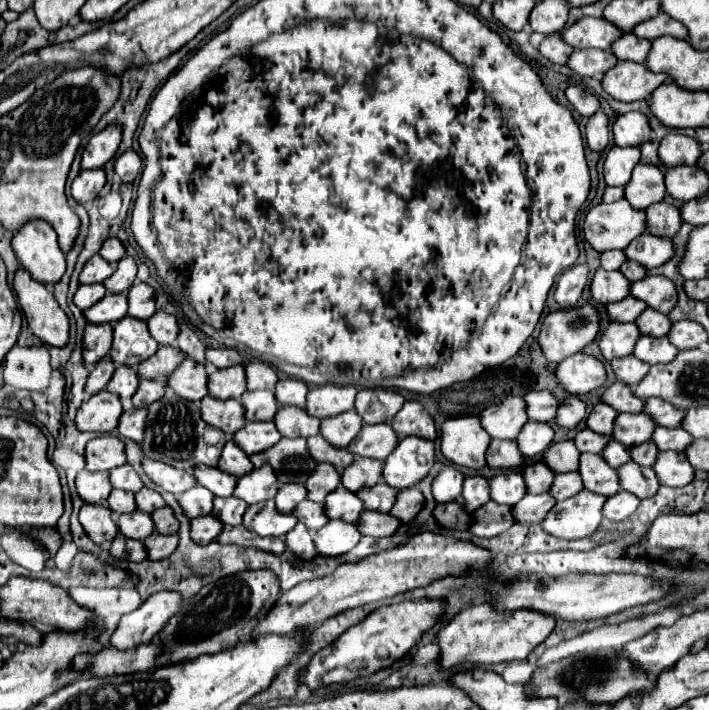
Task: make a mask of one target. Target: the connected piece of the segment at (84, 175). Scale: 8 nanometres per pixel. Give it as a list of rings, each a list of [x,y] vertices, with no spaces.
[[[102,169],[80,171],[80,175],[72,181],[72,197],[76,203],[86,205],[96,199],[96,195],[102,191],[104,185],[106,185],[106,177]]]

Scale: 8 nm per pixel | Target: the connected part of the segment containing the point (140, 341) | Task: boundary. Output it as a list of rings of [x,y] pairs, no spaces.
[[[122,317],[114,323],[114,341],[110,357],[114,365],[128,365],[136,369],[144,359],[152,357],[158,343],[150,337],[146,321],[136,321],[134,317]]]

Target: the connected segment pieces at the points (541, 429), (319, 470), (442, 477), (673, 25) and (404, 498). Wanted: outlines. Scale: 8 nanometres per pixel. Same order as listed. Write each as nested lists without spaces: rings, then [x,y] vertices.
[[[528,421],[528,425],[524,425],[524,429],[520,431],[520,437],[516,437],[516,443],[524,457],[538,457],[550,447],[552,437],[554,431],[548,423]]]
[[[320,463],[316,465],[316,469],[308,475],[306,481],[306,489],[308,489],[308,499],[316,501],[316,503],[324,503],[326,495],[332,493],[332,489],[336,489],[340,485],[340,475],[334,469],[334,465],[328,463]]]
[[[446,465],[436,475],[436,479],[432,481],[432,497],[434,497],[434,501],[436,503],[456,501],[460,497],[462,481],[464,481],[464,473],[454,465]]]
[[[658,13],[656,17],[648,19],[648,21],[642,21],[638,23],[632,33],[636,37],[642,37],[642,39],[648,39],[648,41],[654,41],[662,35],[672,35],[676,39],[686,39],[688,37],[688,31],[684,29],[684,25],[680,25],[680,21],[674,21],[672,17],[668,17],[666,13]]]
[[[412,487],[396,493],[396,505],[390,509],[390,513],[392,517],[400,517],[400,521],[404,523],[412,523],[422,507],[424,507],[424,497],[416,487]]]

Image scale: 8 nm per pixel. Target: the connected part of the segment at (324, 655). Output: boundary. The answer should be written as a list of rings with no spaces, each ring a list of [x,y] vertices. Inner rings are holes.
[[[404,599],[400,603],[394,603],[370,613],[364,621],[344,631],[334,643],[320,649],[312,657],[308,667],[300,673],[298,681],[310,689],[318,689],[322,685],[348,683],[348,681],[354,681],[356,677],[368,677],[384,667],[390,667],[392,663],[400,661],[420,641],[422,633],[436,623],[438,615],[442,615],[444,607],[446,605],[436,599],[434,601]]]

